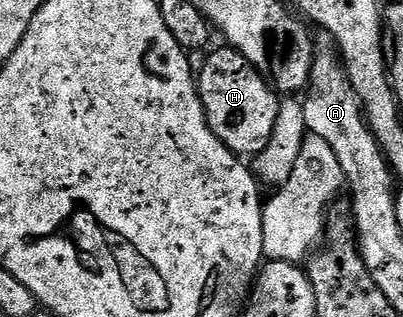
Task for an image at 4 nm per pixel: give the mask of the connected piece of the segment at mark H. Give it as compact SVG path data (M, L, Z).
M227 45L221 47L221 51L214 52L205 61L201 71L199 68L200 100L214 134L236 155L255 157L270 141L281 100L269 80L248 63L240 51Z

